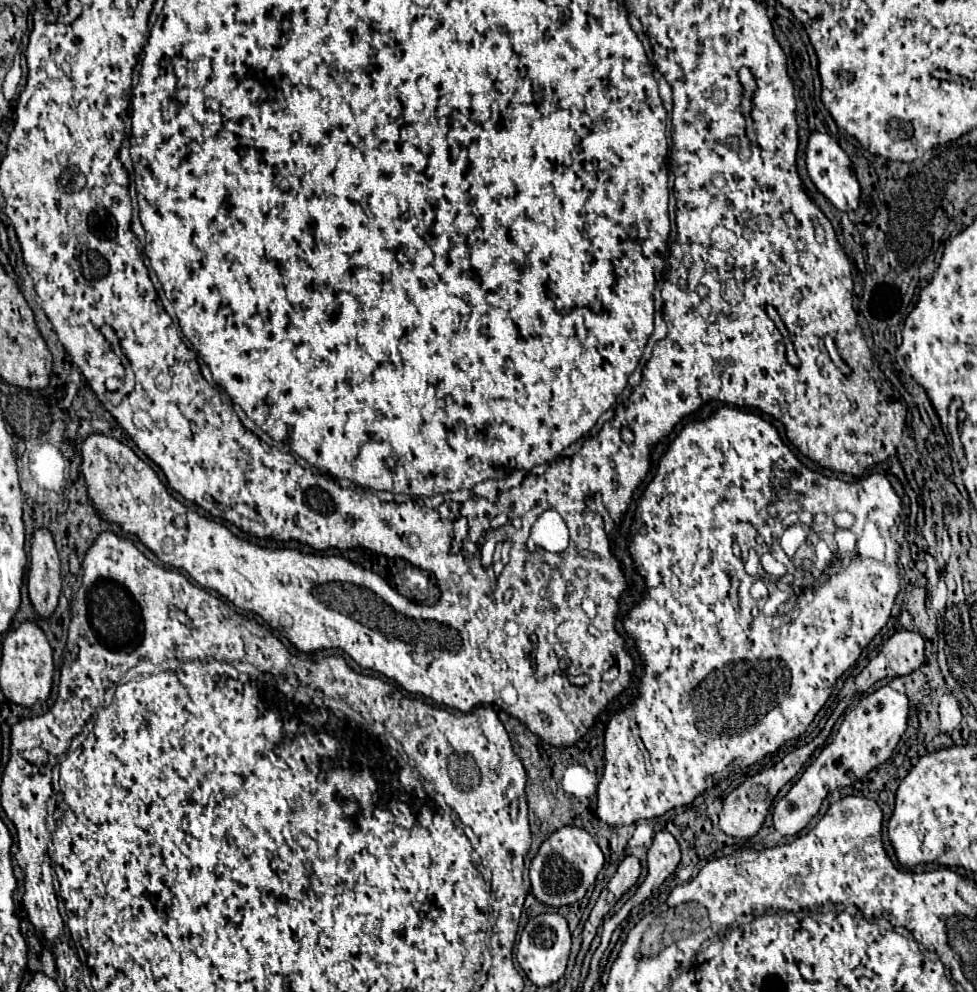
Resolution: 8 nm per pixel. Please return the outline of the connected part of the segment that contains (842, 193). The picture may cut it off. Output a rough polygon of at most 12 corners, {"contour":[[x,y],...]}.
{"contour":[[826,133],[806,147],[808,175],[840,211],[854,211],[860,185],[850,157]]}

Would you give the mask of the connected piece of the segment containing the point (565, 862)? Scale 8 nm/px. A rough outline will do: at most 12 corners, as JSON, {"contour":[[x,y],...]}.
{"contour":[[578,827],[552,833],[530,863],[534,897],[580,901],[604,865]]}

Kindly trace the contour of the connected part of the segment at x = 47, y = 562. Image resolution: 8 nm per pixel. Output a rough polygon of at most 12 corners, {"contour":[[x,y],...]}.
{"contour":[[50,531],[32,537],[28,595],[50,619],[60,595],[60,559]]}

